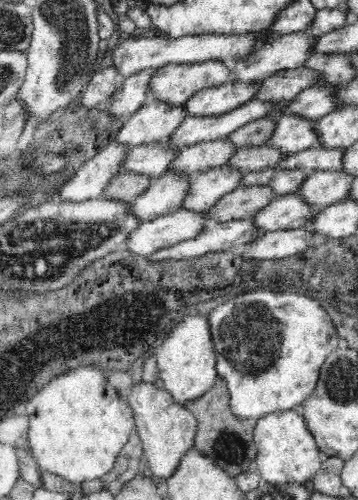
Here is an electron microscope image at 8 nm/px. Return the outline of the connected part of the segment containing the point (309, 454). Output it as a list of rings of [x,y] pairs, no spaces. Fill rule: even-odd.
[[[278,410],[257,419],[253,429],[253,440],[257,447],[257,473],[271,484],[305,484],[321,469],[320,448],[308,430],[304,416],[294,411]]]

